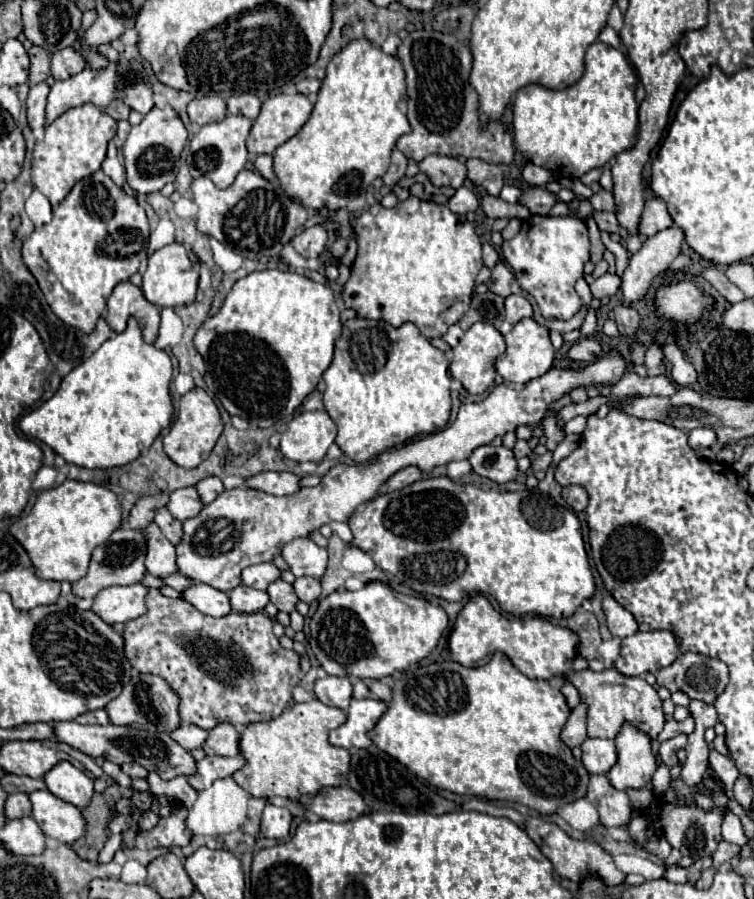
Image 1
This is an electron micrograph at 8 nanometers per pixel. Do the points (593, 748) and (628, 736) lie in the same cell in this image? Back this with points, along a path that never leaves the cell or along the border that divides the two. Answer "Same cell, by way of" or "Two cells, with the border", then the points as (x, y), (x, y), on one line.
Two cells, with the border (607, 774), (609, 772), (609, 769), (611, 769), (611, 767), (615, 765), (615, 763), (617, 762), (617, 748), (614, 740)

